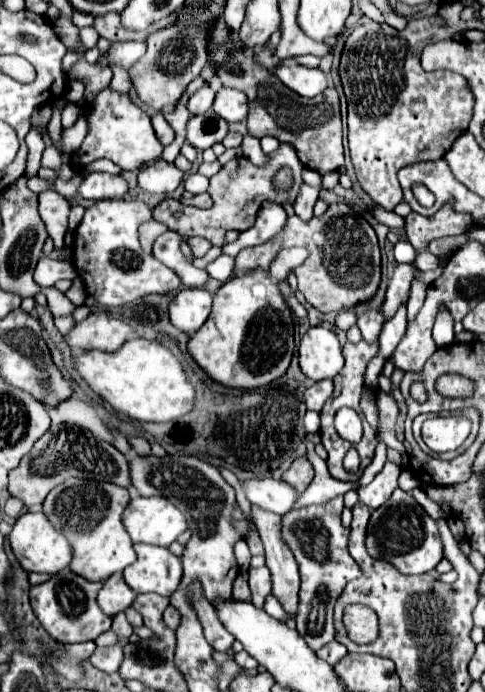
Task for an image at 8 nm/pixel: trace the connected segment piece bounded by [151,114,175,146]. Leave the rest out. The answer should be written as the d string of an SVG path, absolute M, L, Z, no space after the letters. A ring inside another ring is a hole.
M155 114L153 118L153 130L155 130L155 134L157 134L157 138L159 138L159 142L163 144L163 146L169 146L171 142L173 142L173 138L175 138L175 134L173 134L173 130L171 130L171 126L165 122L165 118L163 118L163 114Z

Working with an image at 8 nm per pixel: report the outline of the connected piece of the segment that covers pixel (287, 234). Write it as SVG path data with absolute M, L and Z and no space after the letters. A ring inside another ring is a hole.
M333 204L321 218L311 218L303 222L299 216L289 216L283 230L267 240L261 246L243 248L235 258L235 272L251 272L255 268L269 268L269 262L277 256L279 250L303 246L311 254L309 258L295 268L299 278L299 290L303 292L305 300L313 304L319 312L341 312L355 308L367 300L371 300L381 282L381 254L375 230L371 224L355 214L347 204Z

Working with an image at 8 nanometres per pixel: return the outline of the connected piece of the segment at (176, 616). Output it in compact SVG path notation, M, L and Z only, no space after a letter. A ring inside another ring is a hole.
M167 606L165 614L163 614L163 620L165 620L165 624L167 624L171 630L177 630L177 626L179 626L179 622L181 622L181 614L177 612L175 606Z

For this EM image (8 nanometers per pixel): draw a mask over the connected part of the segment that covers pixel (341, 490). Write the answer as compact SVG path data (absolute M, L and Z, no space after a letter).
M309 442L309 444L306 444L306 448L307 458L313 464L313 468L315 468L315 478L309 484L309 488L298 498L295 508L302 508L312 504L325 504L325 502L329 502L329 500L333 500L337 496L343 496L345 492L351 490L349 488L351 482L345 484L345 482L339 482L339 480L335 480L335 478L329 476L325 460L315 454L314 444Z

